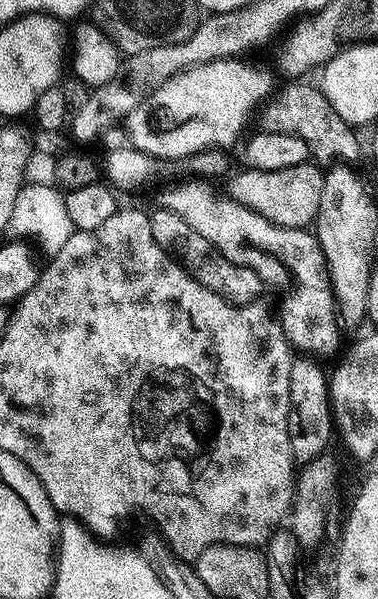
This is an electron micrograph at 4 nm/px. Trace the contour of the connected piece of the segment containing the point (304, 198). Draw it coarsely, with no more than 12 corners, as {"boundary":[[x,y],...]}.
{"boundary":[[241,168],[231,200],[287,229],[320,213],[325,170]]}

